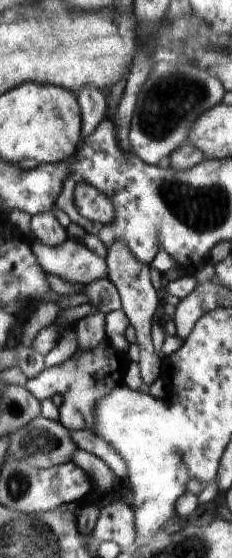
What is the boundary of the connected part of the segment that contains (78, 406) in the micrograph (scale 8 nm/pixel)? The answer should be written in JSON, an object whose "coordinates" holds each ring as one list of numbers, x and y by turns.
{"coordinates":[[105,337,97,347,93,347,91,351,85,351,83,355,73,355,71,359,63,361,59,367,51,367,51,369,43,369,35,379,27,381,25,389,31,391,39,403,43,399,51,399,53,395,61,395,65,399,65,407,61,409,59,415,59,423,69,429,69,433,75,431,95,431,97,425,97,403,107,397,115,387,123,387,123,375,127,365,131,363,129,355,123,351,117,353,117,349,113,347,111,339]]}

